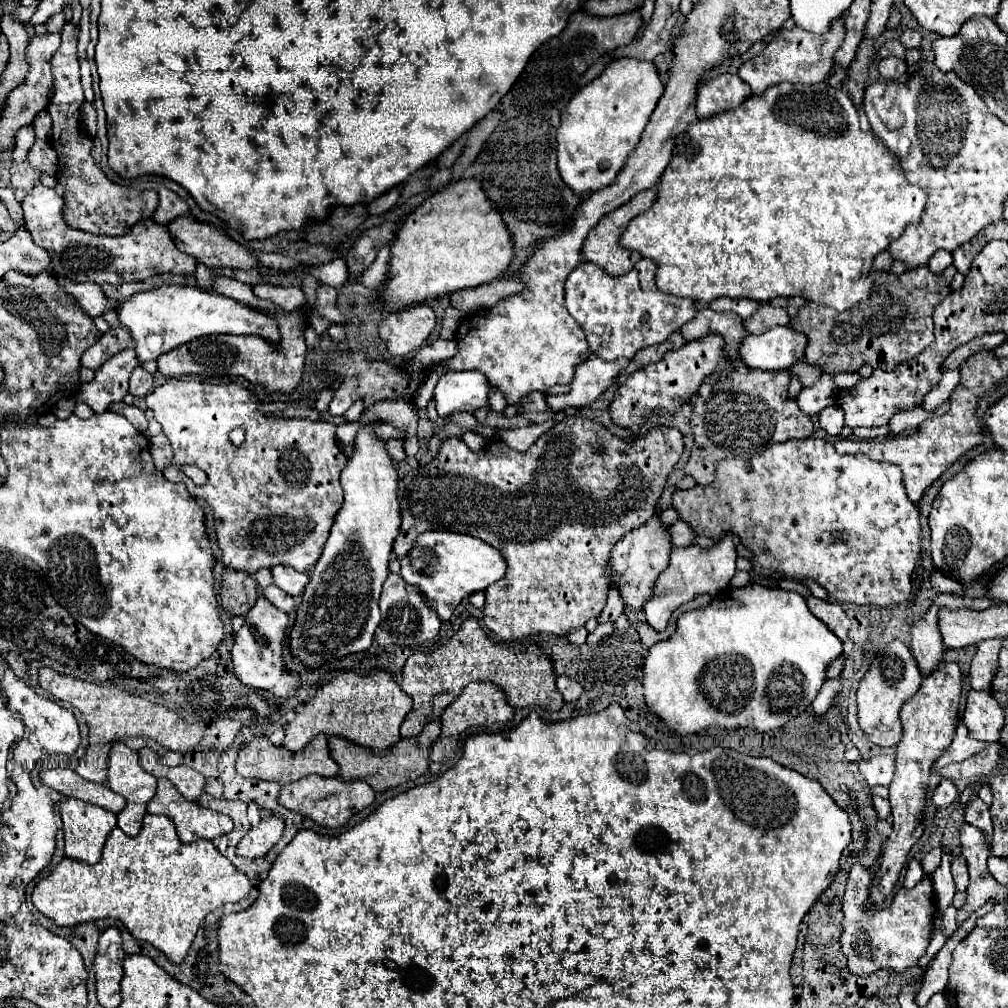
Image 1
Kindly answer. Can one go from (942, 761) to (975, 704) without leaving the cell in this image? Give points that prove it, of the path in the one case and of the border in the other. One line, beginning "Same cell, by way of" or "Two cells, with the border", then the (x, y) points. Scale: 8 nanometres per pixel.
Two cells, with the border (961, 722), (964, 722), (964, 725), (966, 725), (966, 727), (968, 728), (970, 735), (974, 739), (976, 739), (976, 741), (989, 742)

